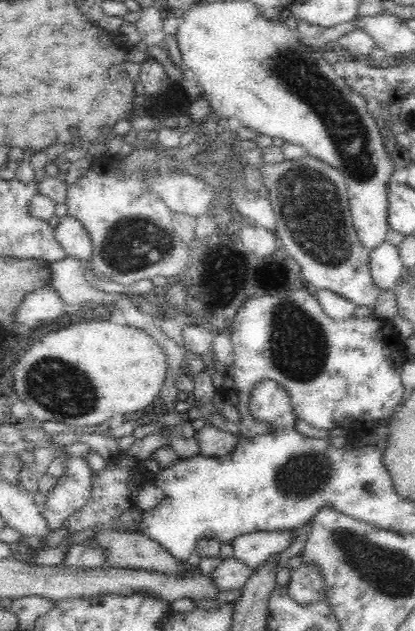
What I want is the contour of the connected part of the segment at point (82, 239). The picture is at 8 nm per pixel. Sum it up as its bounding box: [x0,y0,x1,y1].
[53,215,92,264]

